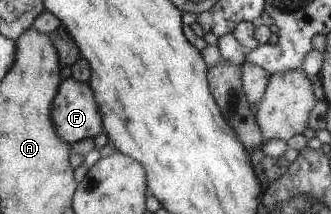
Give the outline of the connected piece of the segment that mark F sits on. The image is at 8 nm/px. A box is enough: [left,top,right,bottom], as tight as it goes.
[52,76,105,145]

